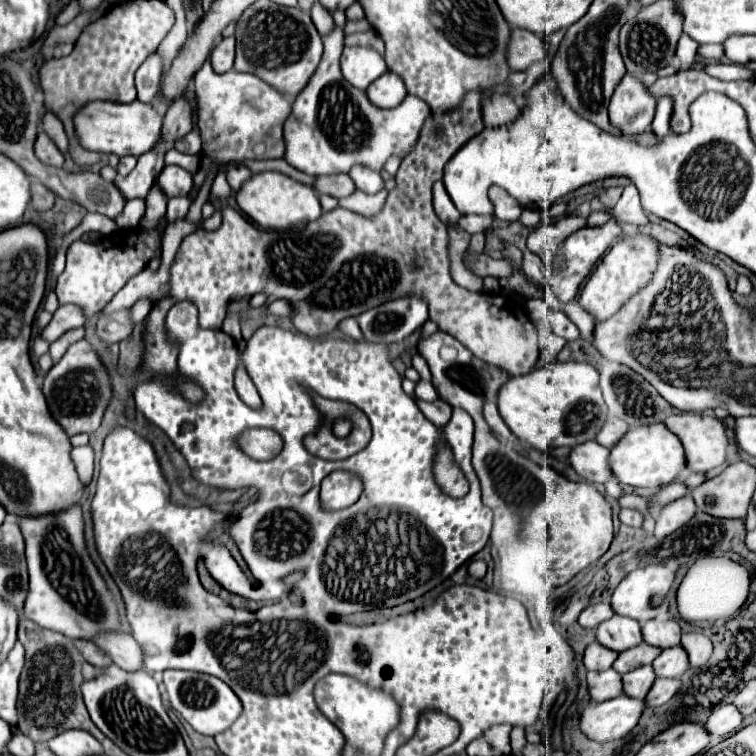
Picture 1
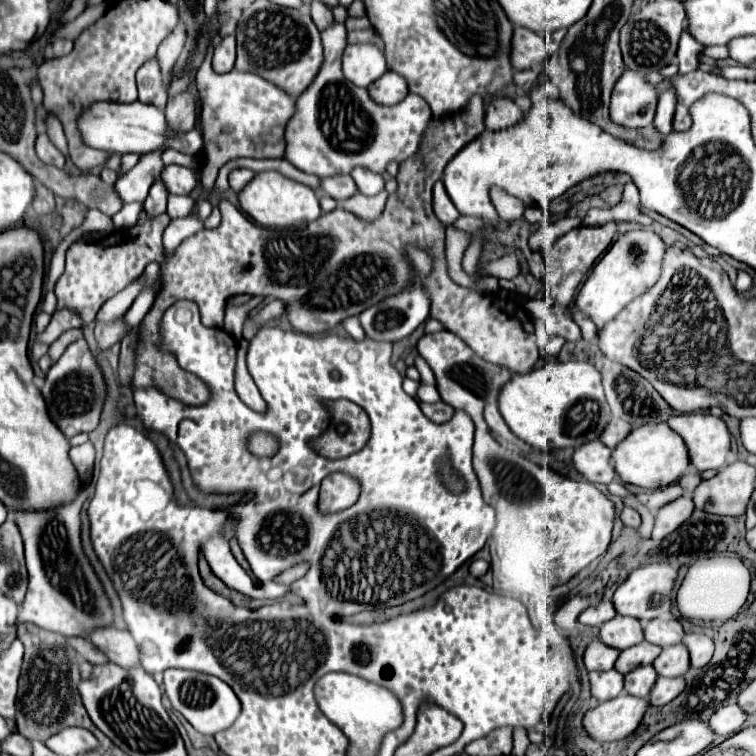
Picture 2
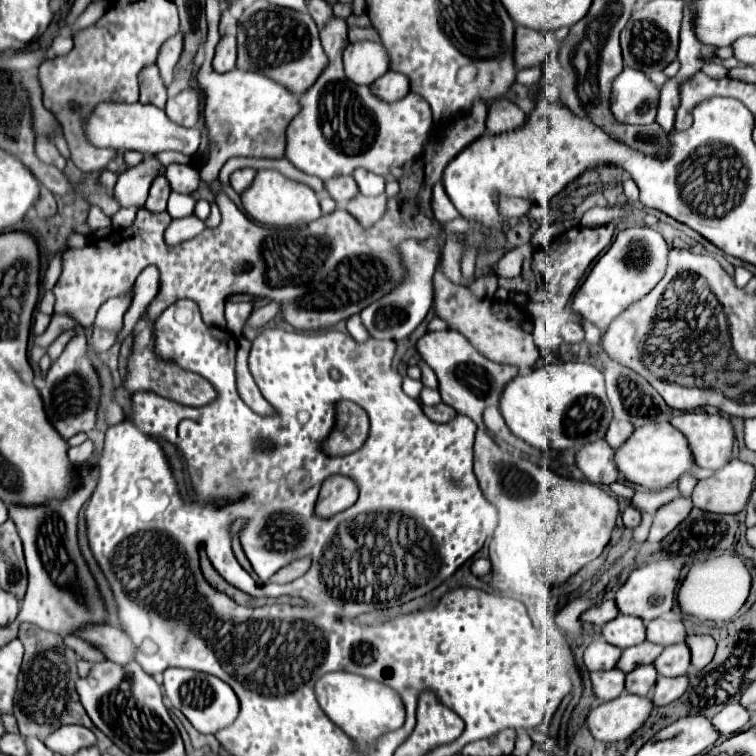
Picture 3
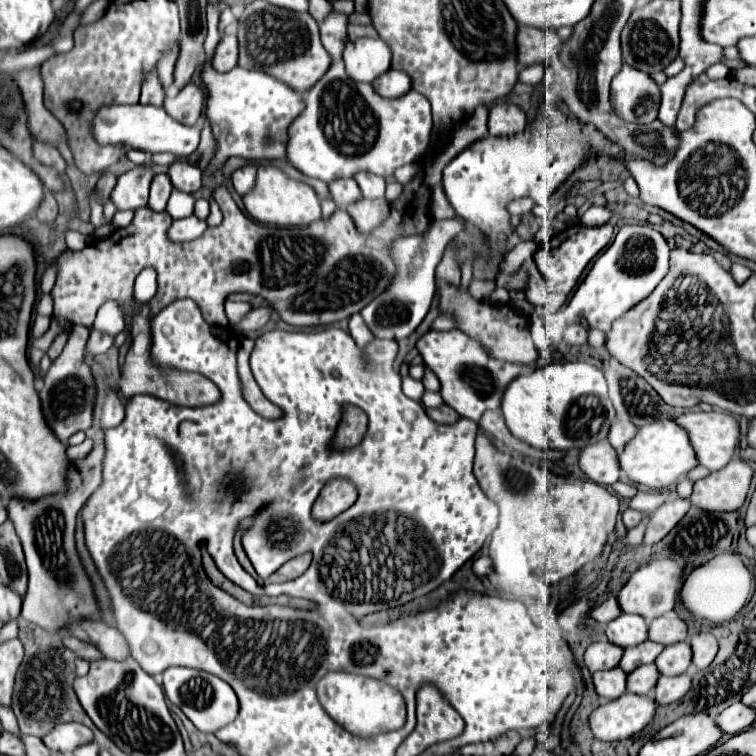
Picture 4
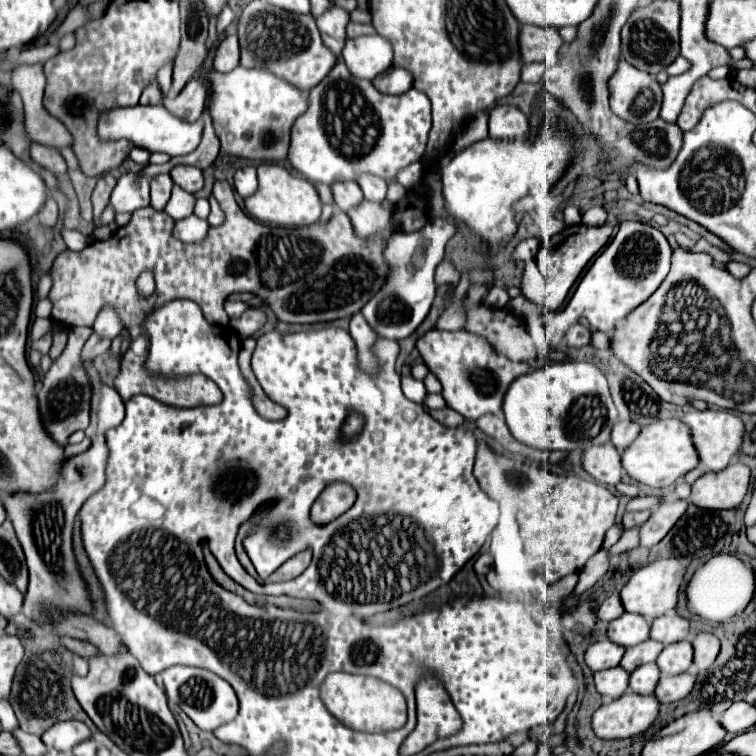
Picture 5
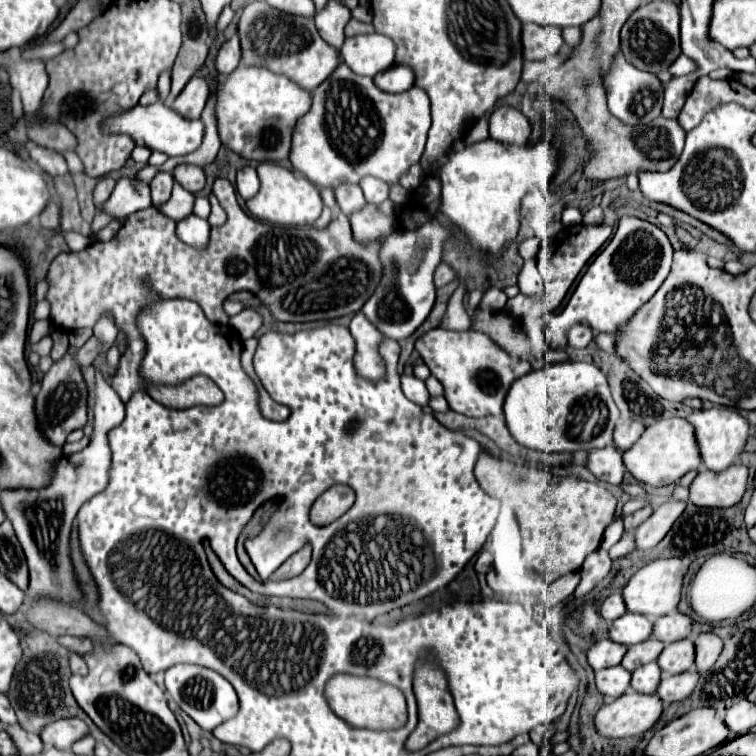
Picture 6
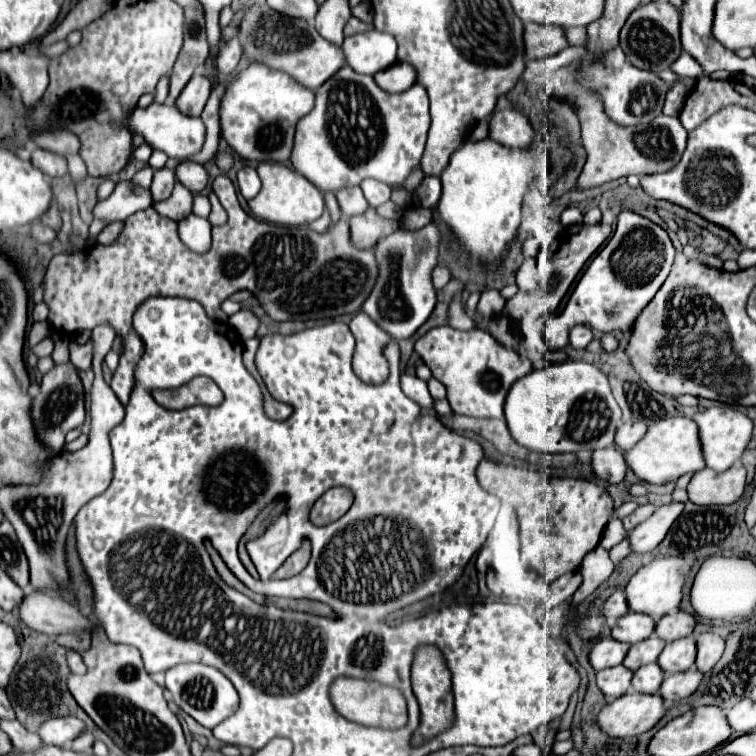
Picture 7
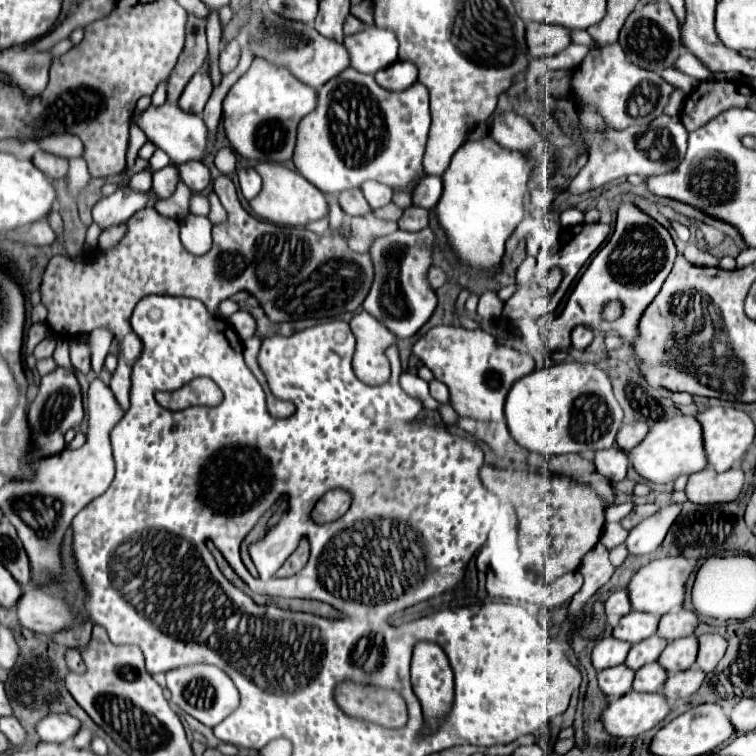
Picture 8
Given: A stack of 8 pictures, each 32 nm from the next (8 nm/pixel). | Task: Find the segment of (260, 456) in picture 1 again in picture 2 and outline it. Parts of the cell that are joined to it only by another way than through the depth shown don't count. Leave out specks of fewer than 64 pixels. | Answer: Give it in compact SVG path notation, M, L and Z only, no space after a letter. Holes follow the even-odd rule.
M252 436L252 452L256 456L272 456L276 452L276 440L272 436Z

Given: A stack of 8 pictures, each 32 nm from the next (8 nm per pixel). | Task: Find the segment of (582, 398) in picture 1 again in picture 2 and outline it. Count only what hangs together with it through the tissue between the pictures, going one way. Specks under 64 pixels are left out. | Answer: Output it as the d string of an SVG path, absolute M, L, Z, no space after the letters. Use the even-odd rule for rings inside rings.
M550 362L524 376L516 374L504 384L498 406L508 428L542 452L580 448L586 442L598 440L610 420L602 374L588 362Z

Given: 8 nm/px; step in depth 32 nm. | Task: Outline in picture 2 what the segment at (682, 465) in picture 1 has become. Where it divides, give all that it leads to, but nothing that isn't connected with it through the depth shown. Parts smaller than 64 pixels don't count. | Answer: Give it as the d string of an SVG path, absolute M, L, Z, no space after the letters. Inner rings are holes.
M666 422L635 426L628 438L614 448L612 462L624 484L642 486L646 490L660 490L678 482L678 478L692 466L686 442Z

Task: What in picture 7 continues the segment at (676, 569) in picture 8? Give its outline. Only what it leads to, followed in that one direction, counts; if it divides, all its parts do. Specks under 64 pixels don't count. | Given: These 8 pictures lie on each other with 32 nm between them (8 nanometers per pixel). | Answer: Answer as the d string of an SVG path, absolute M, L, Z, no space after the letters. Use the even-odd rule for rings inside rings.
M656 558L650 564L642 566L628 582L626 586L626 596L628 596L628 606L632 612L642 612L650 614L658 622L662 616L682 610L682 588L686 582L686 576L690 572L692 564L686 562L684 558Z

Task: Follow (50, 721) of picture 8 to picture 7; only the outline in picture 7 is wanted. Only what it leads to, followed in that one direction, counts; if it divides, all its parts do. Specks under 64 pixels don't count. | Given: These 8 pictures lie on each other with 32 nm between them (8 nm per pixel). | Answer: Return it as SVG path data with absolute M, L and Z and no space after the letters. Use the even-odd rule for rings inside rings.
M52 716L40 724L38 736L44 744L68 746L80 732L84 730L84 722L74 716Z

